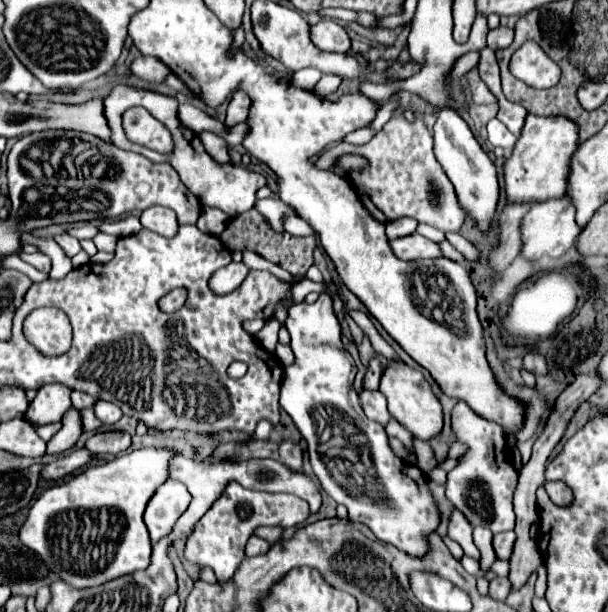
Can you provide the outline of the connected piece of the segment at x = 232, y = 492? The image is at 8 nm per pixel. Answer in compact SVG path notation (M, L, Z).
M228 484L224 496L220 496L218 502L212 504L212 508L204 514L204 518L200 518L194 526L194 532L190 536L190 540L186 542L186 558L192 560L198 566L208 566L214 570L218 582L226 582L234 576L234 572L238 570L238 564L244 560L244 546L248 542L248 538L252 536L252 532L258 526L280 526L280 528L290 528L296 526L300 522L304 522L310 516L308 504L304 500L298 500L296 496L286 496L286 494L268 494L268 492L250 492L246 488L242 488L240 484Z

